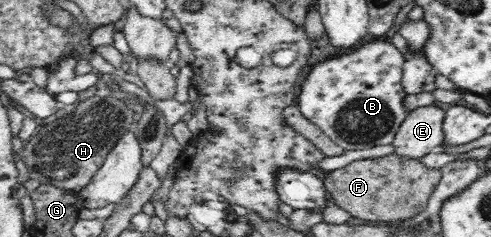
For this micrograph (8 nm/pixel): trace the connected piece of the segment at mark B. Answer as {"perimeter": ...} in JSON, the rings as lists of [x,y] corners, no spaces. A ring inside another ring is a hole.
{"perimeter":[[[368,38],[356,47],[336,52],[312,64],[300,84],[296,106],[308,122],[318,126],[334,144],[344,150],[368,150],[372,146],[392,144],[399,126],[409,112],[402,106],[405,92],[402,87],[404,62],[404,54],[393,43]]]}

